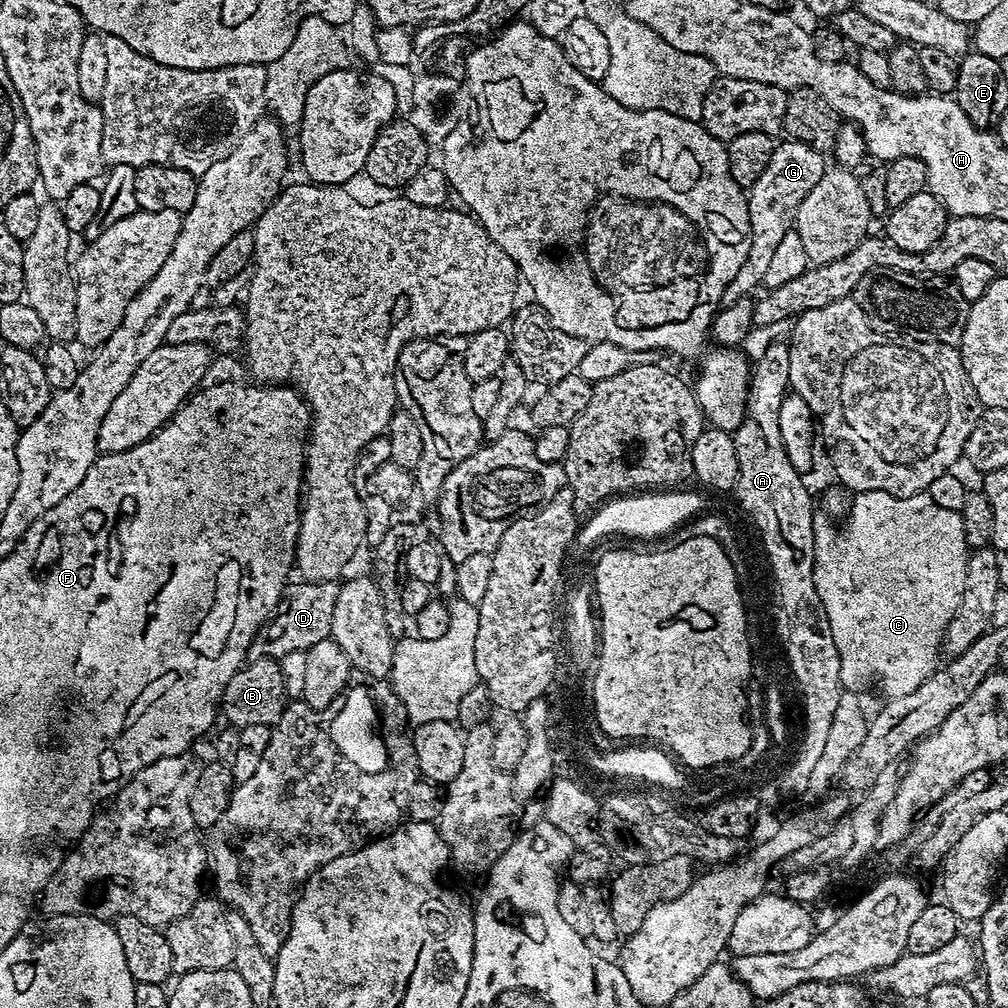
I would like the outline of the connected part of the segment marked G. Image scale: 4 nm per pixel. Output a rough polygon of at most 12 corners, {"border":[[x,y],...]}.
{"border":[[784,138],[747,189],[750,250],[721,305],[755,293],[825,153]]}

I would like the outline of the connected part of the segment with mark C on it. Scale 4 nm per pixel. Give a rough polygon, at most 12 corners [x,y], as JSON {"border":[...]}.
{"border":[[926,494],[815,517],[840,682],[885,701],[938,667],[963,518]]}

